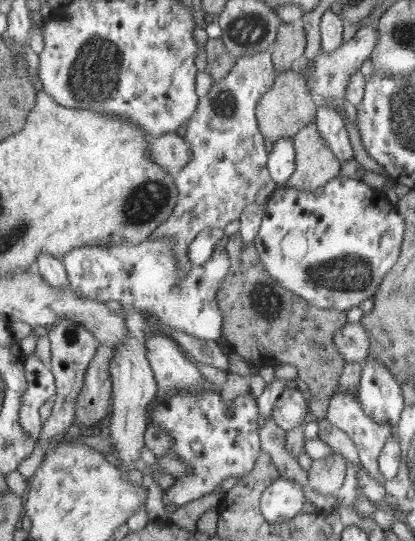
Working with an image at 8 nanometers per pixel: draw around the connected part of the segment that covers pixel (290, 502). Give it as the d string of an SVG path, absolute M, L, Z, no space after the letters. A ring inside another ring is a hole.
M280 476L262 494L260 507L265 518L274 523L281 520L291 521L291 518L302 512L305 502L307 497L303 487Z

